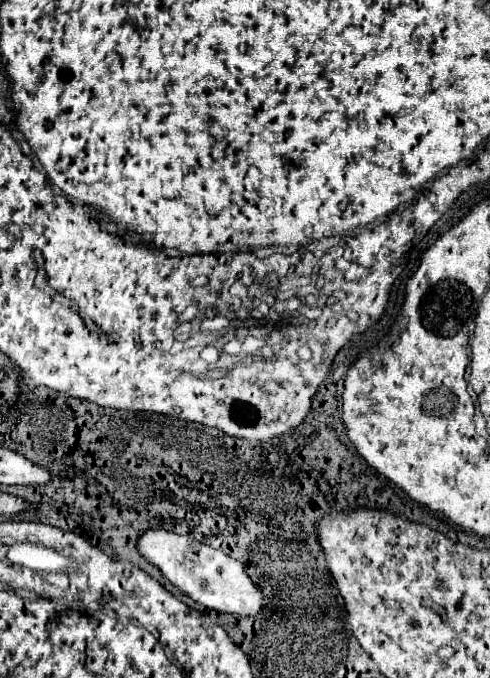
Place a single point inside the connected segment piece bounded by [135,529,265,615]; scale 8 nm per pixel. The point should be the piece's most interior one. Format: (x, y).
(207, 575)

